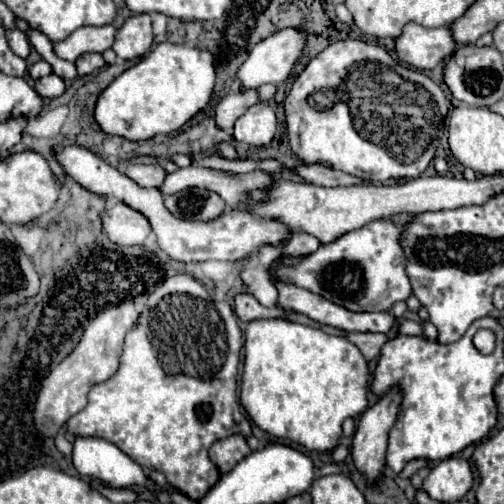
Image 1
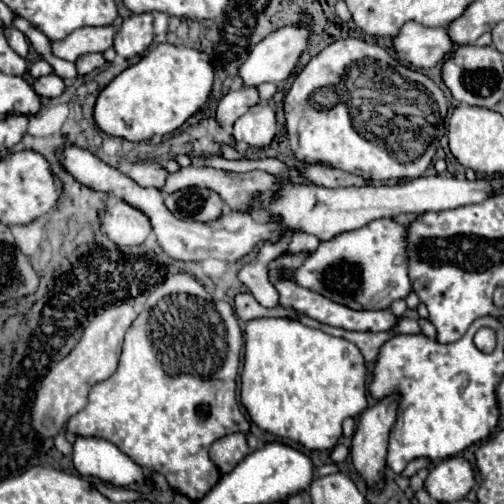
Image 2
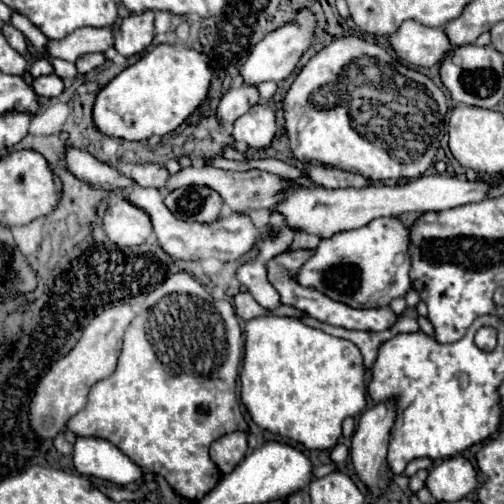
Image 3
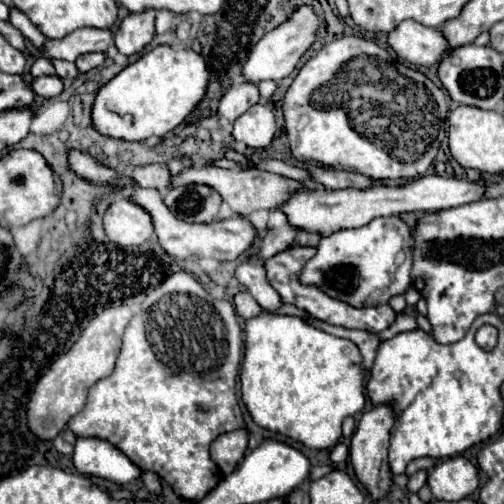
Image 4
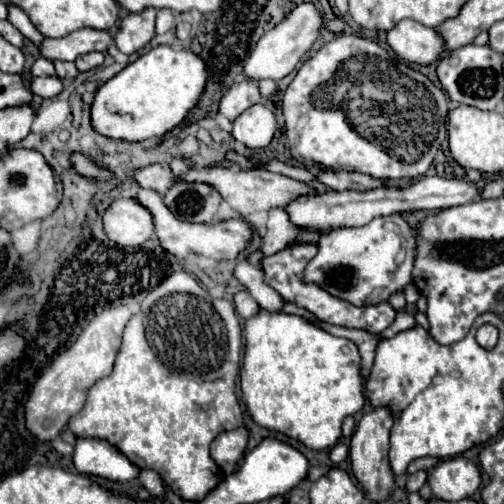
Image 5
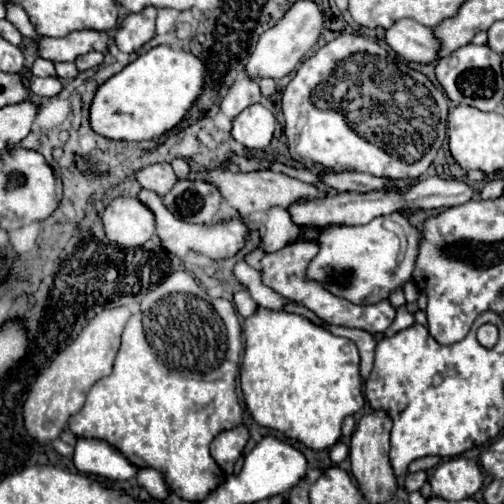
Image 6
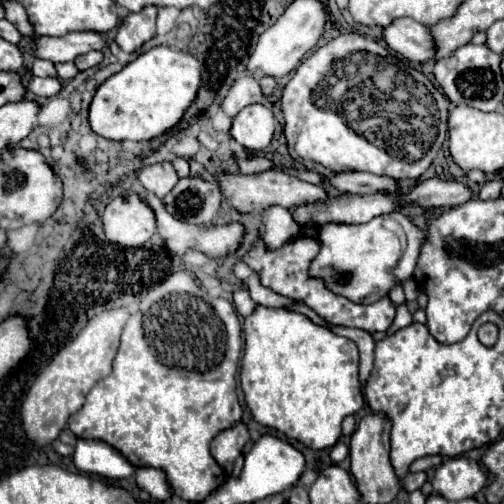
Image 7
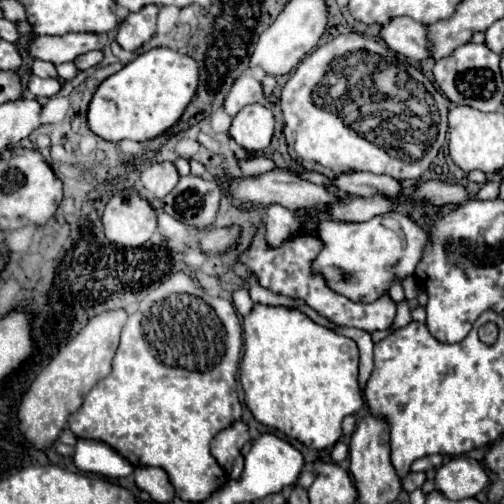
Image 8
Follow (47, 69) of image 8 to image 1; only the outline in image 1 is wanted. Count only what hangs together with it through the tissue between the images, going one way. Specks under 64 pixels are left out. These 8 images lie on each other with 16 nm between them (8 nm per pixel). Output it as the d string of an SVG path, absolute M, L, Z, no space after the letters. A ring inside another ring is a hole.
M38 60L30 66L30 76L36 80L36 78L42 78L42 76L48 76L52 74L52 66L46 62L46 60Z

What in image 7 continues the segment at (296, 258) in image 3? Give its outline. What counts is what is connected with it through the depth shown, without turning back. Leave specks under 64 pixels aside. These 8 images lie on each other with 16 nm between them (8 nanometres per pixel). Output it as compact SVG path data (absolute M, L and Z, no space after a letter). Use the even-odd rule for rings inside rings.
M258 232L254 246L242 256L242 262L248 264L260 276L262 286L266 286L282 296L288 296L292 300L302 300L306 306L310 306L314 312L318 312L322 318L326 318L332 324L360 328L370 334L378 332L378 330L388 330L396 316L396 306L392 304L392 300L388 296L384 296L374 304L356 304L344 296L334 294L332 290L326 288L322 278L310 276L310 262L316 258L318 252L320 252L320 240L312 238L312 236L296 236L294 240L288 240L282 248L268 250L264 244L262 232Z

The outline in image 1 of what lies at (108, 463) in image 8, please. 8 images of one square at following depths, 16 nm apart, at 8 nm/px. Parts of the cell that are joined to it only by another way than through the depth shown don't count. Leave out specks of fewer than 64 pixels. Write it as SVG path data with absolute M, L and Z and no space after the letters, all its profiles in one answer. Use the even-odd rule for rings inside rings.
M76 438L72 462L80 476L98 478L114 488L144 484L150 490L158 490L156 482L132 458L104 438Z

